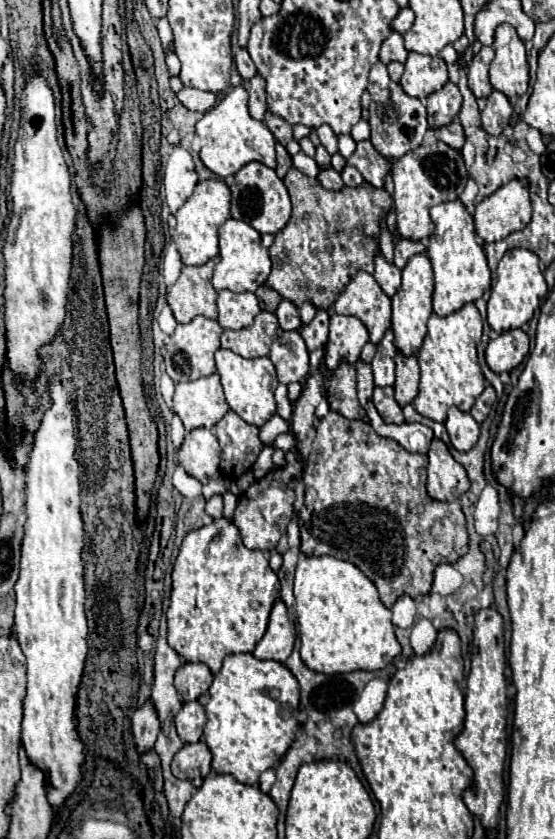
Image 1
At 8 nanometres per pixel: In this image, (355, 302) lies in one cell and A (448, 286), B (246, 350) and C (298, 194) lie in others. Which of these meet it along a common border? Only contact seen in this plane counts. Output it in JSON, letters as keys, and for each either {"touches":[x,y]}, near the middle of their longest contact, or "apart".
{"A":"apart","B":"apart","C":{"touches":[349,281]}}

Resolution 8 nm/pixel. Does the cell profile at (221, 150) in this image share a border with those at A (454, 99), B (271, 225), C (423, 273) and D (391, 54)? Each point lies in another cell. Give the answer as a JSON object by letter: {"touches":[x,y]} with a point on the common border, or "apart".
{"A":"apart","B":{"touches":[255,161]},"C":"apart","D":"apart"}

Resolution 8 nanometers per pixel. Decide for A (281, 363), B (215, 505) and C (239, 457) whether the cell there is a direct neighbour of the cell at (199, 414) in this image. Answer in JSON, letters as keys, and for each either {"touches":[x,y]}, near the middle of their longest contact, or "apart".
{"A":"apart","B":"apart","C":{"touches":[221,418]}}

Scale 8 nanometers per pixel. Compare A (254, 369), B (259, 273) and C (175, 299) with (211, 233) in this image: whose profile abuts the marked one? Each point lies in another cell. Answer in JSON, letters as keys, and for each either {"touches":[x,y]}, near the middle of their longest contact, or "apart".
{"A":"apart","B":{"touches":[218,234]},"C":{"touches":[202,263]}}

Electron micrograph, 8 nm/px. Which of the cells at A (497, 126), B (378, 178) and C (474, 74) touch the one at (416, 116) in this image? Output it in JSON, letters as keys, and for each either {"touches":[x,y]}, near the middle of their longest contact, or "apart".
{"A":"apart","B":{"touches":[378,153]},"C":"apart"}

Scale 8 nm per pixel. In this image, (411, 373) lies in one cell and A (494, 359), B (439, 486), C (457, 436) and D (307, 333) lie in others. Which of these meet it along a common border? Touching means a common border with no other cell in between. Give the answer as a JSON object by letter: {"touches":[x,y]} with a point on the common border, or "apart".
{"A":"apart","B":"apart","C":"apart","D":"apart"}

